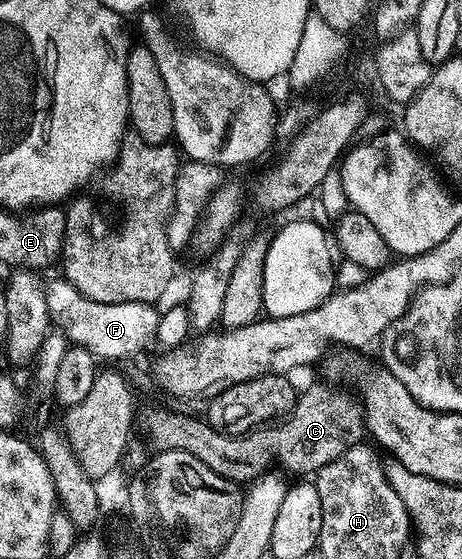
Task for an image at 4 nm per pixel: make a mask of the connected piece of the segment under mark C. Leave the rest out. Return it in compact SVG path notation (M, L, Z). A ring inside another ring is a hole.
M314 384L306 393L299 395L294 402L294 409L281 422L271 423L269 426L255 428L244 436L229 436L218 432L205 419L194 416L185 416L182 412L169 412L166 408L150 408L146 413L141 413L142 432L155 445L155 449L167 452L168 450L180 450L200 458L208 470L216 470L224 478L235 482L253 482L265 477L266 472L273 464L279 464L286 472L310 472L317 474L328 462L340 458L340 454L347 452L354 445L363 443L364 417L359 401L353 395L345 396L326 384Z

